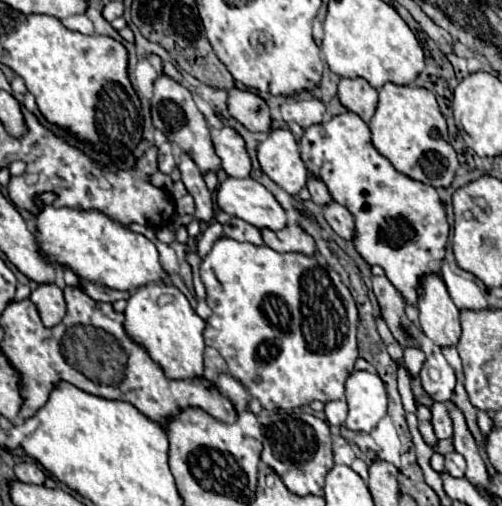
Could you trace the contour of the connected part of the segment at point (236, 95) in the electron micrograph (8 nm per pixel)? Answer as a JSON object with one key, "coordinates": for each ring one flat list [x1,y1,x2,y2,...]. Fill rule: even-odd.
{"coordinates":[[242,89,228,91,228,111,248,131,260,131,260,133,270,131,270,109,266,101,256,93]]}

